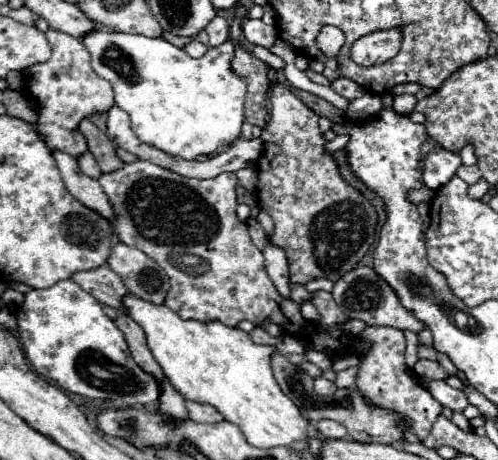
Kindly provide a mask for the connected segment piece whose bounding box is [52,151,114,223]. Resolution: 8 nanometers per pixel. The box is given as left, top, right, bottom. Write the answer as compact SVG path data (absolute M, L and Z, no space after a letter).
M52 151L52 157L60 169L60 175L64 179L66 189L78 197L84 205L90 205L90 209L98 209L102 217L110 217L110 223L114 223L114 213L110 213L110 205L106 205L106 195L102 193L102 187L96 179L86 177L80 167L78 159L64 153L64 151Z

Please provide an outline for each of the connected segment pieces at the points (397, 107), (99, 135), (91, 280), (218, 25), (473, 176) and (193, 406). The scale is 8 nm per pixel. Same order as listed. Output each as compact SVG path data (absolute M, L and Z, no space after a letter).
M398 95L398 97L394 97L392 109L394 109L396 113L408 115L408 113L414 111L414 105L416 105L416 97L414 97L414 95Z
M82 119L78 125L78 131L88 141L90 153L96 157L102 171L114 171L122 167L124 163L116 157L116 145L110 141L108 135L104 135L102 129L98 129L90 119Z
M108 265L90 269L90 271L80 271L72 277L72 281L78 283L82 289L86 289L102 305L122 309L122 305L118 305L118 297L122 297L122 293L128 293L128 291L122 285L122 279Z
M216 15L216 17L206 25L206 31L208 31L208 35L210 35L208 47L216 47L216 45L222 45L224 41L228 41L230 23L228 23L228 19Z
M462 165L456 175L458 175L460 179L464 179L468 185L474 185L474 183L480 179L480 169L478 169L478 167L466 167L466 165Z
M186 401L190 419L196 423L218 423L224 421L224 417L220 415L220 411L212 405L204 405L204 403L196 403L196 401Z

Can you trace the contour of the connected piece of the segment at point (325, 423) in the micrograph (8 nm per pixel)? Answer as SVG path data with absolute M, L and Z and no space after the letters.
M330 419L318 421L318 423L316 423L316 429L318 429L324 437L328 437L328 439L344 439L344 437L348 435L348 431L346 431L344 425L340 425L340 423L336 423L336 421L330 421Z

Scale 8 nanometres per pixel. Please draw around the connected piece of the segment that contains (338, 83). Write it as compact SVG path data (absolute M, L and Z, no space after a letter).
M338 77L336 81L332 81L332 89L336 89L342 97L346 97L350 101L358 99L358 97L362 97L366 93L364 87L360 87L358 83L354 83L354 81L346 79L346 77Z

